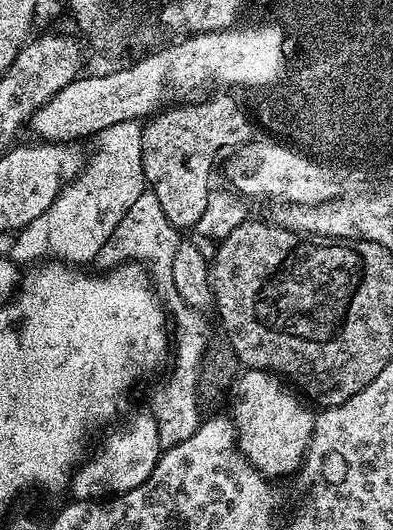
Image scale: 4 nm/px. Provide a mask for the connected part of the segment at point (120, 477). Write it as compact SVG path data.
M150 411L133 412L126 417L127 421L124 419L116 423L110 429L112 432L100 442L99 449L95 453L92 451L71 473L69 492L72 492L75 500L110 498L141 486L141 482L145 482L145 478L153 474L161 455L157 438L157 422Z

